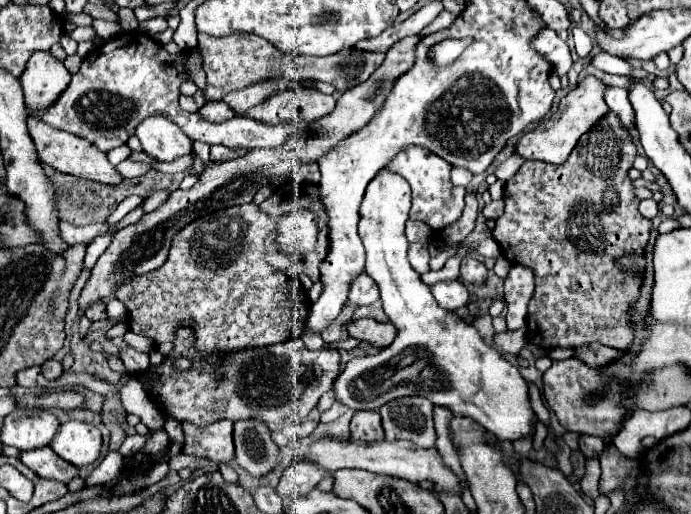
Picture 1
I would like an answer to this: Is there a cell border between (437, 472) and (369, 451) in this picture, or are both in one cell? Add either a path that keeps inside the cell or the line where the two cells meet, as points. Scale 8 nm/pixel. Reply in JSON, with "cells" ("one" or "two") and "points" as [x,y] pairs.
{"cells":"one","points":[[429,458]]}

